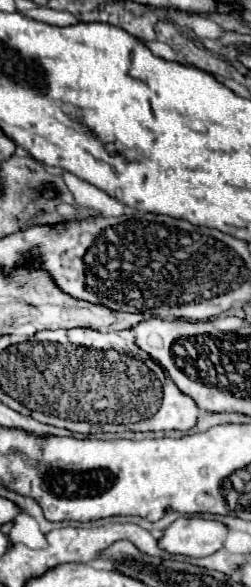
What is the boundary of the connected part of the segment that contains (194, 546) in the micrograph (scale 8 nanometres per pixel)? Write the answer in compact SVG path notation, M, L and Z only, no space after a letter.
M178 517L166 531L158 545L168 553L188 557L206 557L222 549L228 527L220 521L202 517Z

